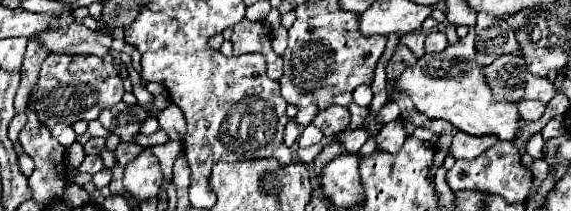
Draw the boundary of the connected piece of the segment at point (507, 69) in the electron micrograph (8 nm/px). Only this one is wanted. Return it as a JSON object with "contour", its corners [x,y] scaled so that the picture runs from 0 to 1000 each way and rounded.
{"contour":[[[877,261],[860,308],[846,318],[849,374],[863,431],[863,469],[944,469],[961,488],[972,441],[972,412],[958,365],[937,365],[926,346],[916,270],[909,261]]]}

